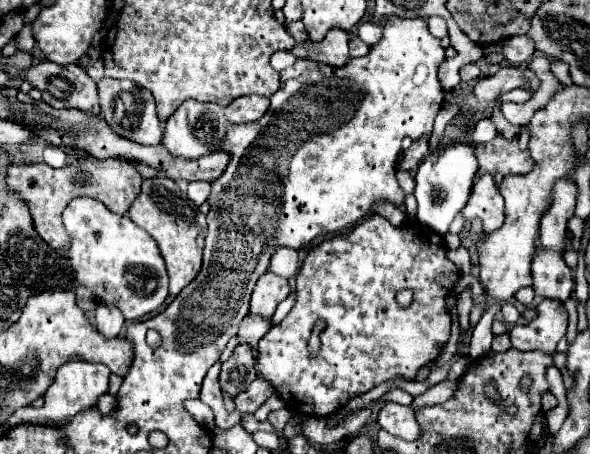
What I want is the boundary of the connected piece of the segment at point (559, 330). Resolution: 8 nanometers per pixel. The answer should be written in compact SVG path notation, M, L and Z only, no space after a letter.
M544 299L538 306L538 318L530 324L516 324L510 330L510 342L516 350L540 350L552 354L566 334L568 312L562 302Z

